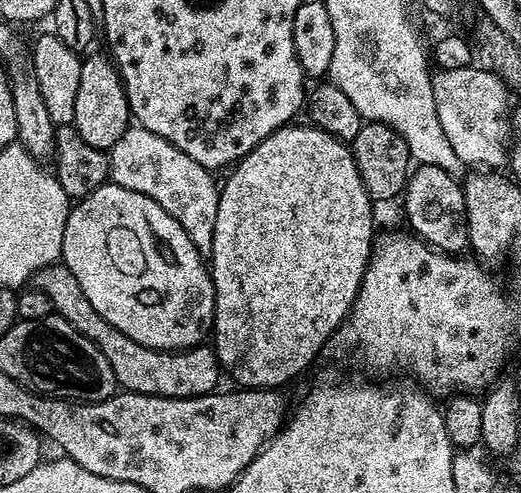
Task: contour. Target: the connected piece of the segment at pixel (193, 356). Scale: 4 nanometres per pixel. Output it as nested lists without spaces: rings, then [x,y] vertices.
[[[55,263],[44,267],[34,274],[32,285],[33,288],[44,291],[44,295],[48,295],[48,299],[52,299],[52,307],[57,316],[65,319],[72,327],[76,327],[76,331],[80,331],[80,335],[87,337],[95,347],[102,351],[104,359],[108,359],[108,367],[112,367],[115,382],[125,392],[143,393],[153,397],[202,397],[205,393],[213,393],[219,388],[218,373],[220,377],[220,366],[218,357],[209,344],[203,343],[193,345],[191,349],[167,351],[144,347],[140,343],[136,343],[136,339],[124,335],[124,331],[116,331],[116,327],[112,327],[112,323],[108,323],[108,319],[104,319],[100,315],[100,311],[96,311],[96,307],[92,307],[92,303],[88,303],[84,291],[80,291],[80,283],[76,283],[76,275],[72,275],[72,271],[68,271],[66,265]]]

